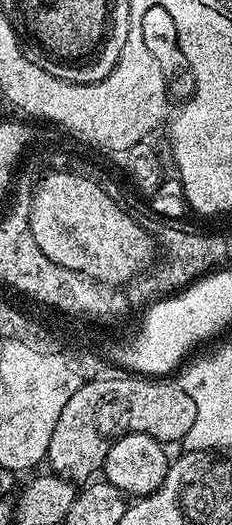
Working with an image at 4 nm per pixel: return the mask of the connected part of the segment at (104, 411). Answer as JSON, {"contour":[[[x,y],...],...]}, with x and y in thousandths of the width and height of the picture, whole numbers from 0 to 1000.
{"contour":[[[483,710],[466,722],[397,722],[379,731],[353,731],[349,739],[319,749],[319,756],[302,756],[302,764],[284,764],[284,779],[267,779],[267,787],[250,792],[250,810],[233,810],[233,832],[216,832],[216,848],[207,850],[207,870],[198,876],[203,888],[237,903],[259,905],[276,912],[306,912],[332,924],[362,924],[401,910],[409,901],[444,899],[448,880],[457,878],[457,863],[474,863],[474,848],[509,832],[556,829],[565,821],[638,821],[642,817],[672,817],[655,813],[707,811],[711,838],[759,836],[784,840],[802,832],[802,825],[819,825],[819,810],[836,810],[836,764],[806,752],[802,741],[776,737],[772,728],[694,726],[685,720],[634,720],[612,714],[582,714],[556,710]]]}

